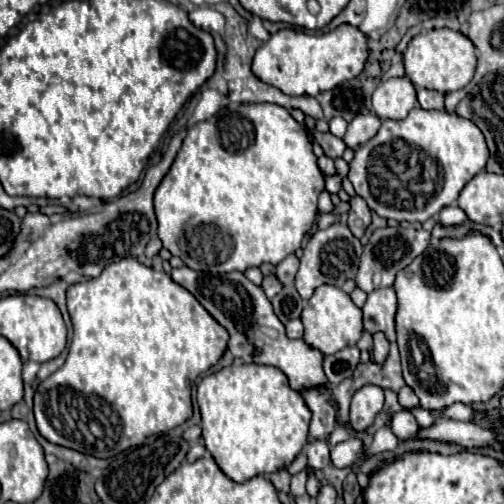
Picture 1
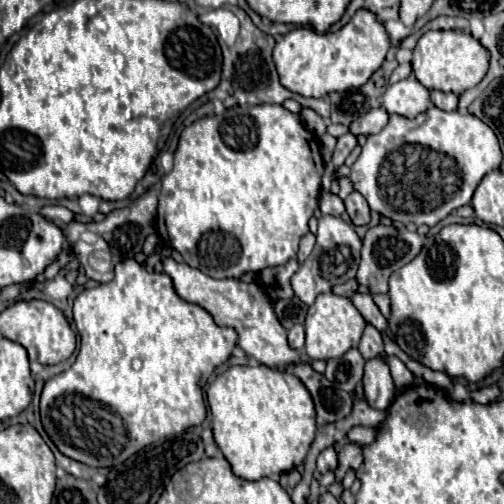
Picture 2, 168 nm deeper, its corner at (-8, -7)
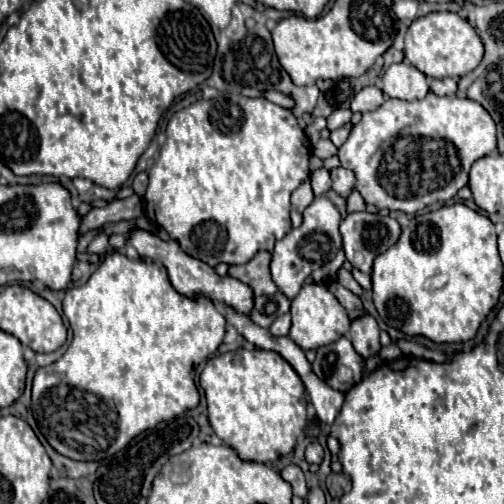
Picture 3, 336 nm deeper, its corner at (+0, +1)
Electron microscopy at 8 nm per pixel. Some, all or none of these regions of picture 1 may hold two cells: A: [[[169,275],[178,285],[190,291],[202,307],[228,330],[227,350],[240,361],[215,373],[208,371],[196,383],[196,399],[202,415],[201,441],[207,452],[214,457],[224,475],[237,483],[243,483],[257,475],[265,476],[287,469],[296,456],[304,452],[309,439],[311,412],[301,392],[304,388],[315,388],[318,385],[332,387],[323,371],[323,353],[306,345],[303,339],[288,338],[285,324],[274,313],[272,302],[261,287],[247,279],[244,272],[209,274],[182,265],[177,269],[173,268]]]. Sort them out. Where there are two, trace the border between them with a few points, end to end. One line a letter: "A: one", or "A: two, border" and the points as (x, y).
A: two, border (239, 362), (275, 366), (287, 378), (287, 382), (300, 392)

